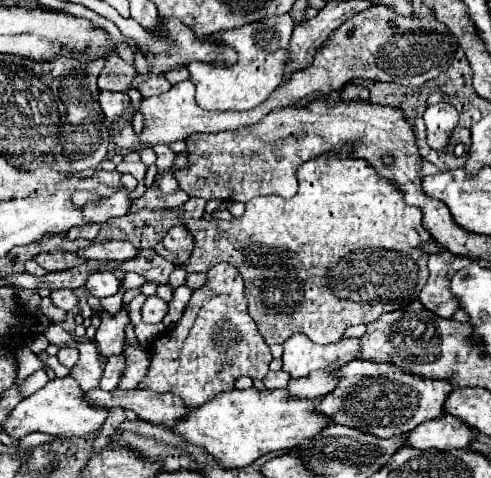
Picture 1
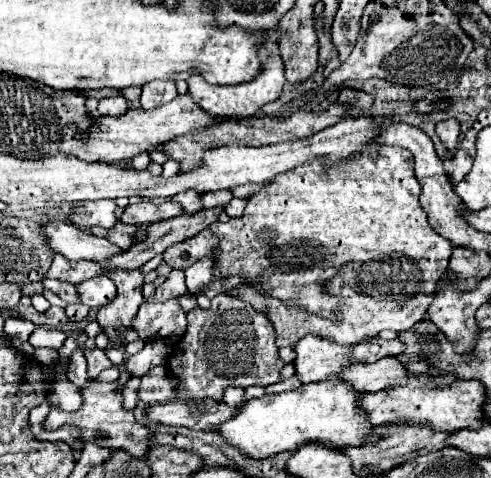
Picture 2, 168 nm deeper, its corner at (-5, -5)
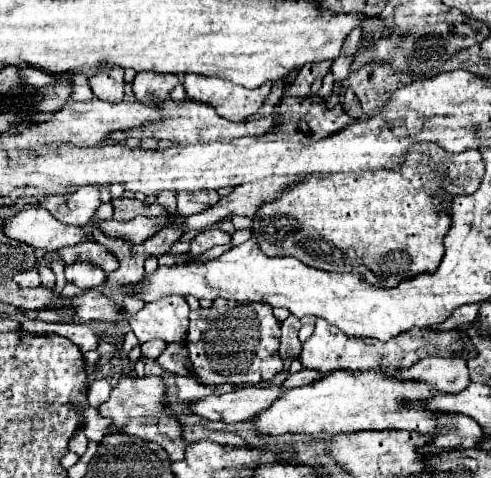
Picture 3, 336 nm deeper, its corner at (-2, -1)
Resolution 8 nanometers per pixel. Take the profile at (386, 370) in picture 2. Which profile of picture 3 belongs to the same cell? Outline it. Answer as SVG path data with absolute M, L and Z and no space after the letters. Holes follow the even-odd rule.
M452 356L452 358L424 358L420 364L400 370L402 378L410 380L422 380L426 384L436 386L440 392L446 394L458 394L470 384L470 374L464 358Z

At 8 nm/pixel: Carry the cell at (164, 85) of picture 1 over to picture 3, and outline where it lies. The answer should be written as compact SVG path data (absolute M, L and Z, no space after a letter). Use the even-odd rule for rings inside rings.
M138 72L132 86L138 102L144 104L160 104L168 98L170 90L178 84L178 76L174 74L158 74L158 72Z

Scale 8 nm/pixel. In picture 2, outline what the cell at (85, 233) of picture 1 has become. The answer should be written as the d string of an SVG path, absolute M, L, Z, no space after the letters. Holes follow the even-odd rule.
M117 222L117 228L111 228L111 230L103 230L103 228L99 228L99 226L91 226L91 228L89 228L91 234L101 236L101 238L107 238L109 242L117 244L117 246L123 248L123 250L127 250L127 248L131 246L131 236L135 234L135 230L137 230L137 226L131 226L131 224L127 226L127 224L123 224L123 222Z

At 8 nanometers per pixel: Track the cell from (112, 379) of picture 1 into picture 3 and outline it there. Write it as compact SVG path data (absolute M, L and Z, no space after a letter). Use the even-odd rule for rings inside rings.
M150 340L150 342L144 342L140 348L142 348L142 354L146 356L146 358L152 358L152 360L156 360L164 350L166 350L166 342L164 340Z

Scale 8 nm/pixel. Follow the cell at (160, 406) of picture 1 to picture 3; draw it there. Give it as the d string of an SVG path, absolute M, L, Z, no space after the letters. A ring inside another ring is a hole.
M246 386L222 396L208 396L192 404L192 412L208 420L224 420L224 422L244 422L254 420L260 412L272 406L274 400L282 396L278 386L256 388Z

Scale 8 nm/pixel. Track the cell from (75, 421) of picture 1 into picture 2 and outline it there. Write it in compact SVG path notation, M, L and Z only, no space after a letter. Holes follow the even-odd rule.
M87 382L85 388L81 388L81 398L83 404L75 412L65 412L59 406L51 406L49 416L43 422L45 430L57 430L61 426L75 426L81 434L83 442L93 442L103 448L113 448L113 450L125 450L135 458L143 458L149 448L149 436L153 434L149 428L141 426L131 410L123 410L123 396L115 392L117 384L115 382Z

